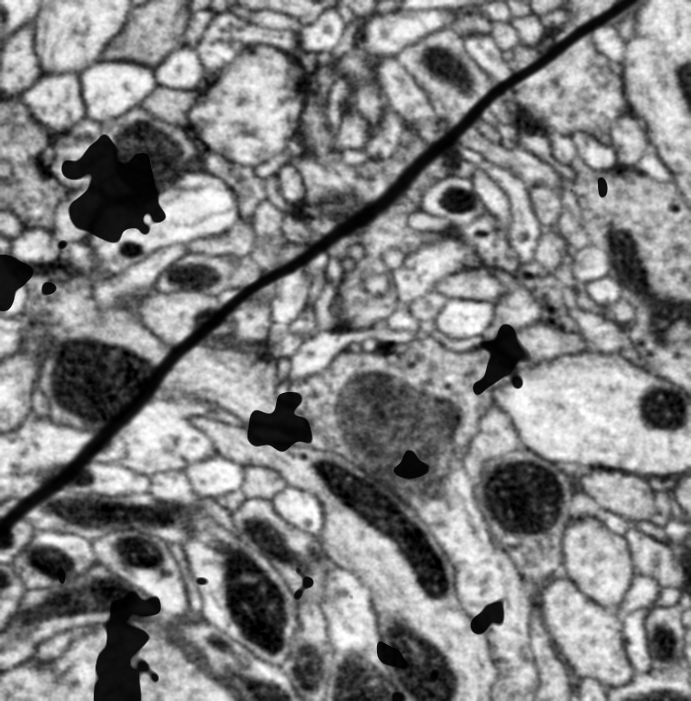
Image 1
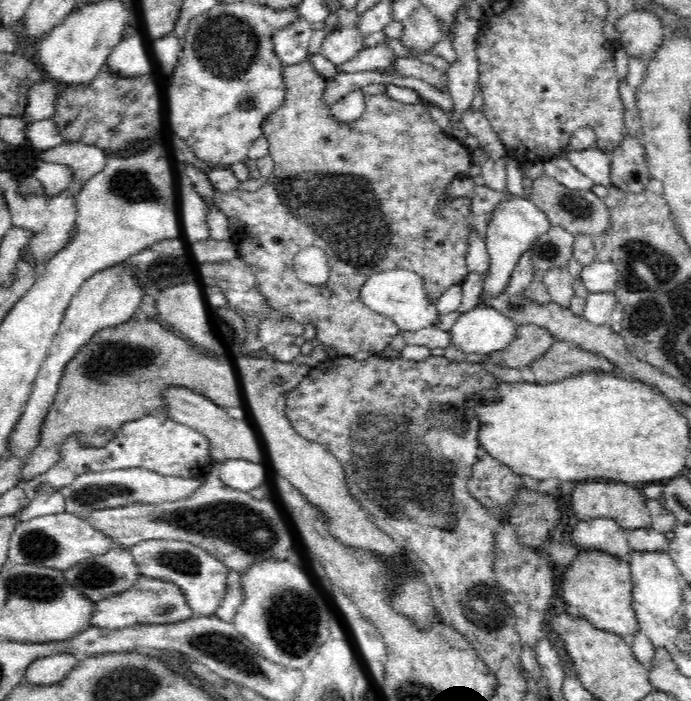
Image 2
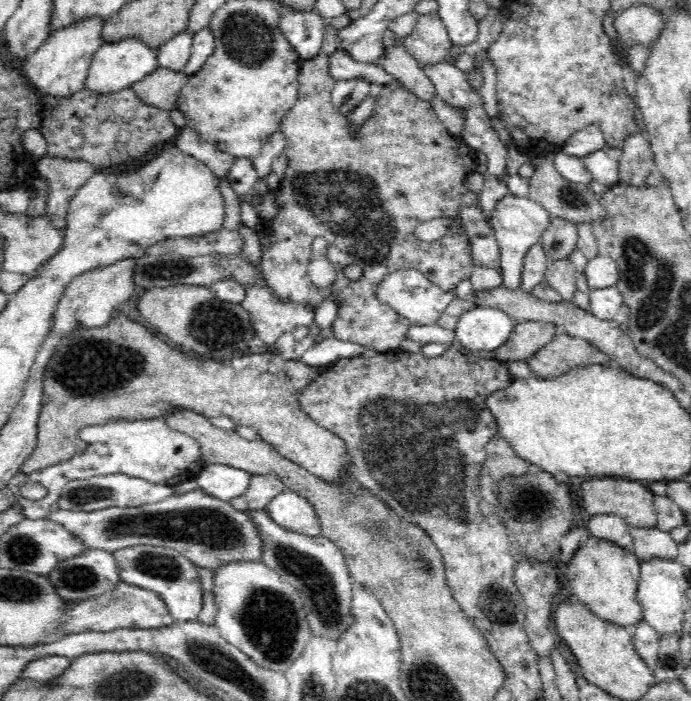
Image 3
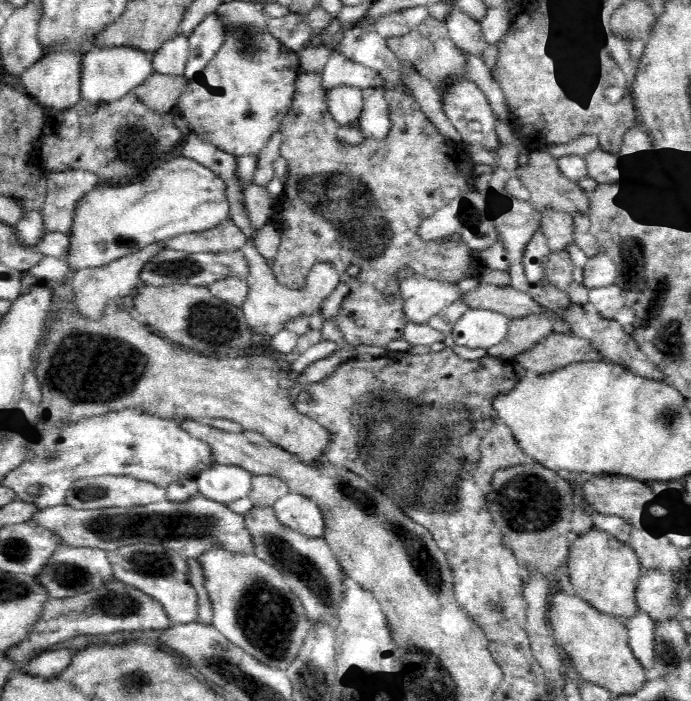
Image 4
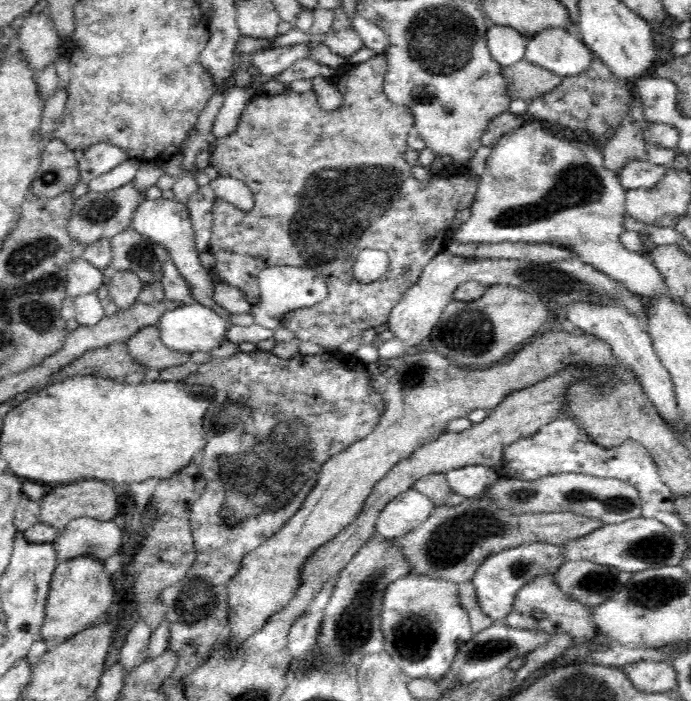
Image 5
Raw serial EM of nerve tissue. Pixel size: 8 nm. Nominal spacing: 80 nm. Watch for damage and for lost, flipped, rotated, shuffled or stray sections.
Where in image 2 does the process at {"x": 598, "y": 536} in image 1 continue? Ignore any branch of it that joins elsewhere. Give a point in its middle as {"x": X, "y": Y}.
{"x": 601, "y": 585}

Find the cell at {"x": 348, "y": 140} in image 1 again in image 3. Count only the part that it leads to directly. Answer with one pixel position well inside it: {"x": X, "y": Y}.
{"x": 346, "y": 96}

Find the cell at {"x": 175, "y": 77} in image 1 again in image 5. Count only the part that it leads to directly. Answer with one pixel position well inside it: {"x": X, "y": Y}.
{"x": 506, "y": 47}

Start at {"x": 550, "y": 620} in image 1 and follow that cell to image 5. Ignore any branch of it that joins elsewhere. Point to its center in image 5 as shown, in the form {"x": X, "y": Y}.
{"x": 67, "y": 676}

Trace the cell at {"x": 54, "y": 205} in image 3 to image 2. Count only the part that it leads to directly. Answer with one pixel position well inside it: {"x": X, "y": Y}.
{"x": 85, "y": 162}

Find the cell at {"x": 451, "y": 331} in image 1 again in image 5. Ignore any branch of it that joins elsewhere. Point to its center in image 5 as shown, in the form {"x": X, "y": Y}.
{"x": 191, "y": 328}

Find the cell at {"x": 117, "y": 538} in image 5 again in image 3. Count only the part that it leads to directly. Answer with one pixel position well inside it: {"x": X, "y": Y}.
{"x": 612, "y": 527}

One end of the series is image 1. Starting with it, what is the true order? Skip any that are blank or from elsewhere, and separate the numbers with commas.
1, 4, 3, 2, 5

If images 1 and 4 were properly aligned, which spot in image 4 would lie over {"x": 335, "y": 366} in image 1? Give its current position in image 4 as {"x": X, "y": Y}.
{"x": 344, "y": 376}

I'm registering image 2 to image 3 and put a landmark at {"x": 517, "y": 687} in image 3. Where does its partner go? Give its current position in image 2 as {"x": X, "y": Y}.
{"x": 506, "y": 691}

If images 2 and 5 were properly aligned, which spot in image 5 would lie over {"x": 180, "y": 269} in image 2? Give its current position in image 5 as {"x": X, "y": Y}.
{"x": 526, "y": 274}

